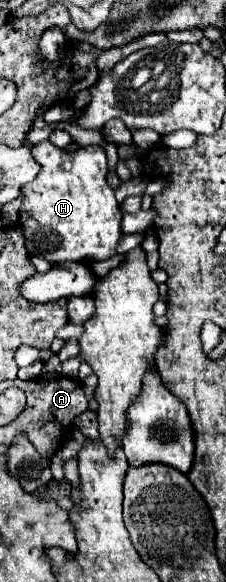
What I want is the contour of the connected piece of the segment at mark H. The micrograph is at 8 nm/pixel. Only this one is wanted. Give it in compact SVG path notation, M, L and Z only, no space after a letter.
M48 140L46 142L40 142L36 146L32 146L32 156L40 162L42 170L38 172L38 176L30 182L30 184L24 184L22 186L22 194L24 194L24 202L22 202L22 208L20 208L20 222L26 226L24 230L24 236L26 236L26 248L32 256L40 256L52 264L62 264L62 262L86 262L86 260L106 260L110 256L116 254L116 248L120 244L120 238L124 236L122 234L122 212L120 212L120 206L114 198L114 190L112 186L106 182L106 174L108 174L108 166L106 166L106 154L104 154L104 148L102 146L84 146L84 148L78 148L76 152L72 154L66 154L62 148L56 148L52 146Z

